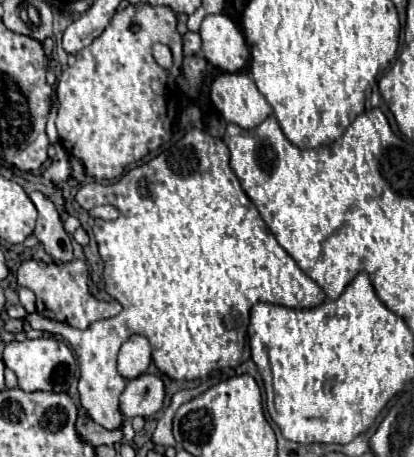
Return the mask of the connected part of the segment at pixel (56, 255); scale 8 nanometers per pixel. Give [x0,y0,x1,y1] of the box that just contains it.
[30,190,74,262]

